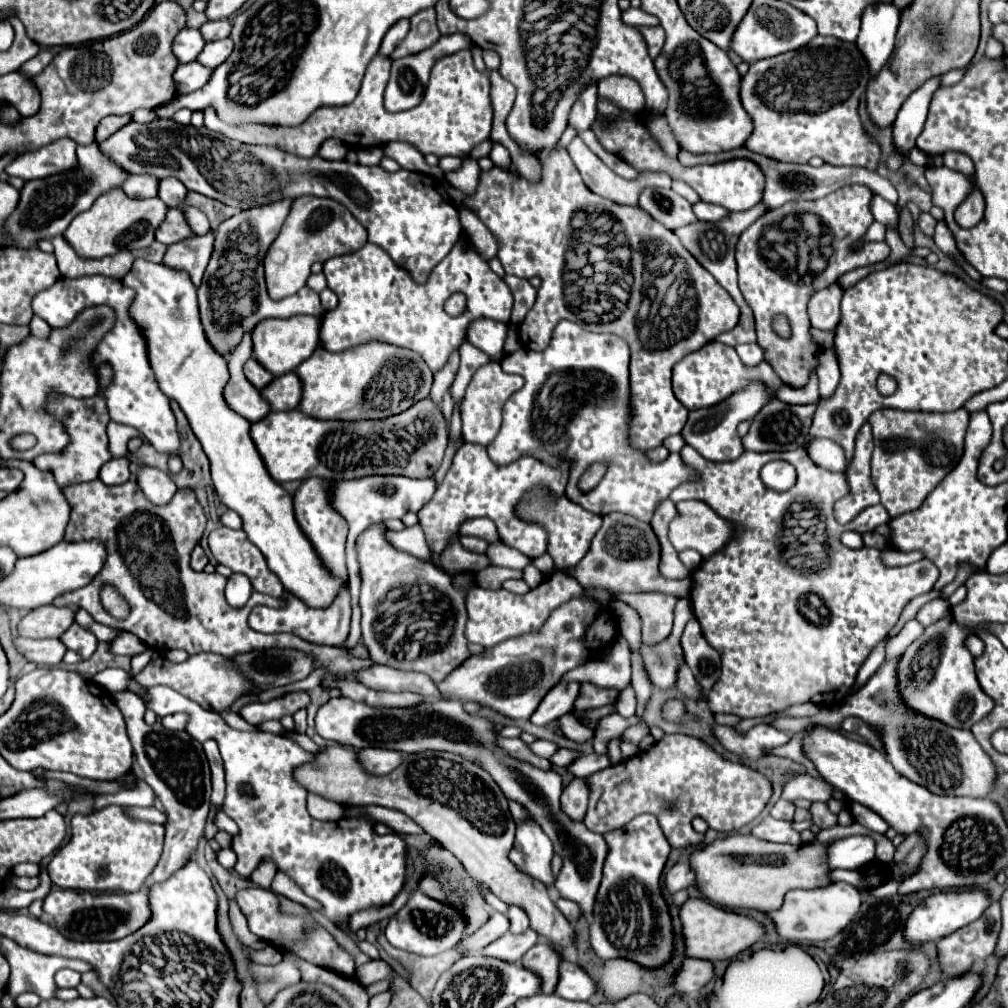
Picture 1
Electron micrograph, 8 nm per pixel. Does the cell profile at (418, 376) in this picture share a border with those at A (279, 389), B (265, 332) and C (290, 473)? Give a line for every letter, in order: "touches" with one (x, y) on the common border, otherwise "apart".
A: touches (302, 387)
B: touches (308, 357)
C: touches (360, 418)

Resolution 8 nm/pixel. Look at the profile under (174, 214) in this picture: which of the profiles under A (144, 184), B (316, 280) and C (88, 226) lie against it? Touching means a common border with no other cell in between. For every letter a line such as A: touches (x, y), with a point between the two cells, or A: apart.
A: apart
B: apart
C: touches (161, 224)

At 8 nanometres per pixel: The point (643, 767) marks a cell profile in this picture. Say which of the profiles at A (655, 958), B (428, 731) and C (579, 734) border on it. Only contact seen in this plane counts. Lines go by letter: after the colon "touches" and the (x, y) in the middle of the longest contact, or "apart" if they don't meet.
A: touches (657, 821)
B: touches (590, 829)
C: apart

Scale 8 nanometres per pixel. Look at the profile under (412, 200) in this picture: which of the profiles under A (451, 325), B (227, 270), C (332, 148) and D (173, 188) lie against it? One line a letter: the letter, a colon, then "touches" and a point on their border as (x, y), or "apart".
A: touches (404, 269)
B: touches (267, 203)
C: touches (329, 159)
D: touches (177, 179)

